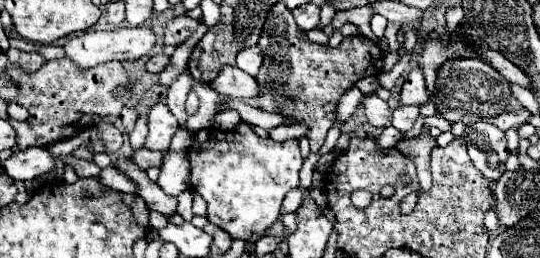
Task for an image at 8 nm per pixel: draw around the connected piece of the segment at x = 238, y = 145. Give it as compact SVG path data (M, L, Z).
M240 122L234 130L216 130L202 128L196 132L194 142L188 150L190 160L190 184L196 194L200 194L208 204L208 220L222 230L226 230L232 240L240 238L246 242L256 242L266 234L266 228L272 226L280 216L280 204L290 188L298 186L298 172L304 158L300 156L298 140L294 142L274 142L272 138L258 136L250 124Z

